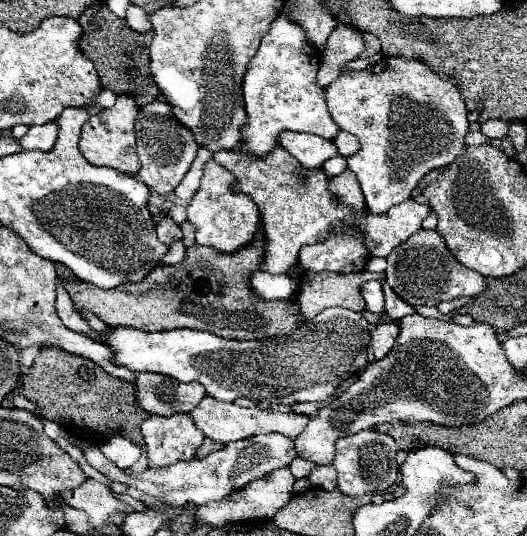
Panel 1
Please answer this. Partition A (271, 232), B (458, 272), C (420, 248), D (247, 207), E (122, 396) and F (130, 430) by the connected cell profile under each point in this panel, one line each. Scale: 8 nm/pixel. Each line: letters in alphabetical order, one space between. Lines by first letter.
A
B C
D
E F

